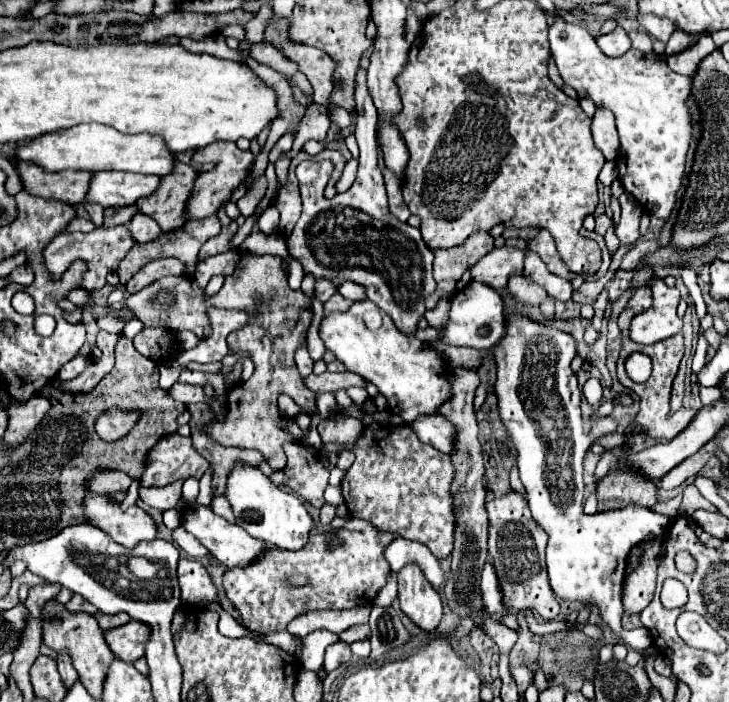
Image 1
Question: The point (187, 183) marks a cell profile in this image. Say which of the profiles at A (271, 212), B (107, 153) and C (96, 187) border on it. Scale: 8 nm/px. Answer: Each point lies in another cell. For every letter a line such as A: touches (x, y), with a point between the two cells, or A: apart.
A: apart
B: touches (172, 171)
C: touches (151, 194)

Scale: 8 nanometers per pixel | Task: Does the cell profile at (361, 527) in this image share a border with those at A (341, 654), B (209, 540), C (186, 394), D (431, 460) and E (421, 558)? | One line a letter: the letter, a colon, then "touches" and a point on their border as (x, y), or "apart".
A: apart
B: touches (251, 564)
C: apart
D: touches (374, 525)
E: touches (386, 557)

